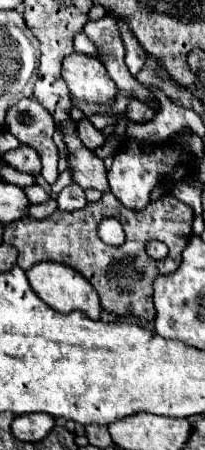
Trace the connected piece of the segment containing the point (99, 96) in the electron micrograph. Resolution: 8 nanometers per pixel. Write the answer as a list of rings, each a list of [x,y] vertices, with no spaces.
[[[70,54],[62,66],[62,78],[72,96],[80,102],[112,106],[118,94],[114,80],[108,76],[102,60],[86,54]]]

